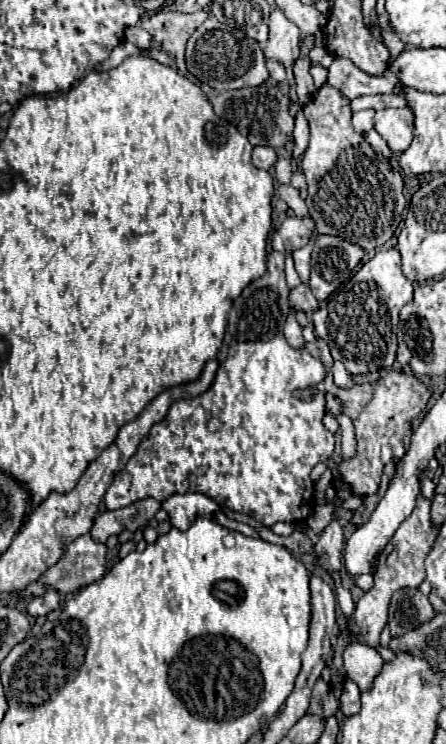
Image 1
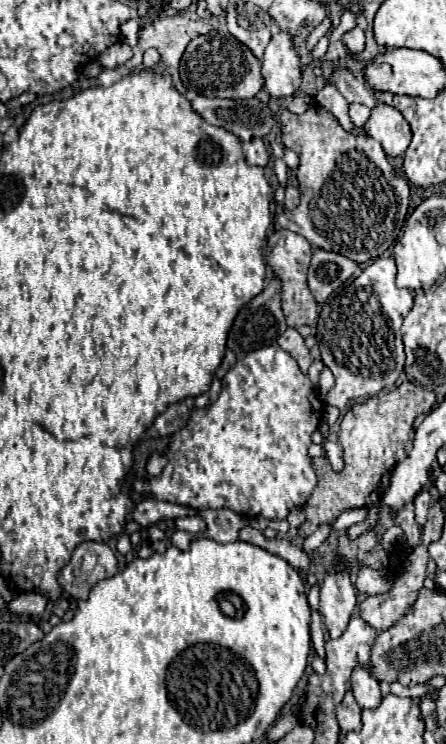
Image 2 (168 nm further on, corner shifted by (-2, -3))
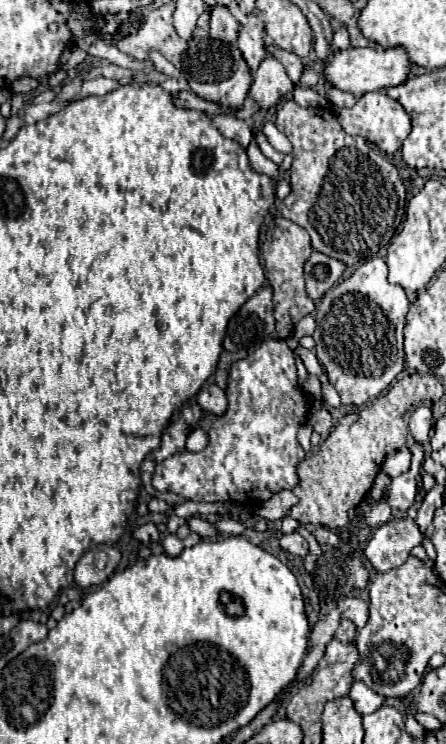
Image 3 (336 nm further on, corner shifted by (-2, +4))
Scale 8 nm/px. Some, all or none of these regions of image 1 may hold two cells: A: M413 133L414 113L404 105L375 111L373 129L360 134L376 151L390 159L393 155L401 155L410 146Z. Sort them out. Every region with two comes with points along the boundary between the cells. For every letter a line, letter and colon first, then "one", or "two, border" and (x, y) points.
A: two, border (373, 129), (386, 142), (387, 147), (393, 154)

